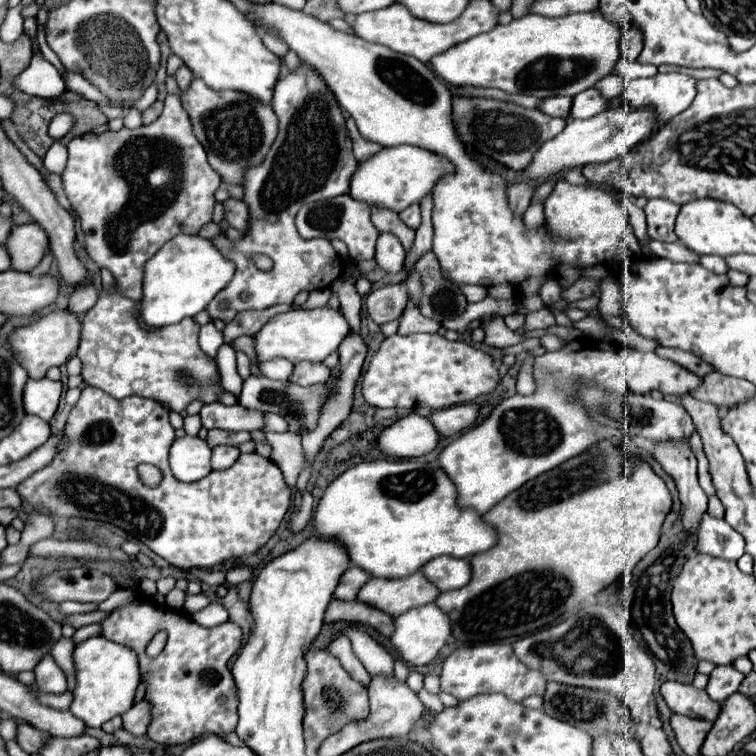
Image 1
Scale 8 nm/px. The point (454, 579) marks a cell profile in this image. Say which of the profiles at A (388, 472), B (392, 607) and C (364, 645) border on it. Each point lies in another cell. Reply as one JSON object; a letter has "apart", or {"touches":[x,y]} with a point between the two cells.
{"A":{"touches":[443,555]},"B":{"touches":[430,581]},"C":"apart"}

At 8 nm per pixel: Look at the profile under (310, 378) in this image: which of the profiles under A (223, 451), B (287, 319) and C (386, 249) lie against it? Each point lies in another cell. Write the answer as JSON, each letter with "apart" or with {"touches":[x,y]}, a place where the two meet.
{"A":"apart","B":{"touches":[309,361]},"C":"apart"}

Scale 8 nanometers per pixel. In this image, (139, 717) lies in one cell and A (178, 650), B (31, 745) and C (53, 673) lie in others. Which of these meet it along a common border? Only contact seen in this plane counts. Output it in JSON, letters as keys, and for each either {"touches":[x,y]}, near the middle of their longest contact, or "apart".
{"A":{"touches":[150,714]},"B":"apart","C":"apart"}

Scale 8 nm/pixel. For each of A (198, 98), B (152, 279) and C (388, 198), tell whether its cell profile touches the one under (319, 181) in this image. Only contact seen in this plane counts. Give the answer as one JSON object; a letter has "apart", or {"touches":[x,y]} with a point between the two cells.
{"A":{"touches":[268,150]},"B":{"touches":[232,276]},"C":{"touches":[350,177]}}

